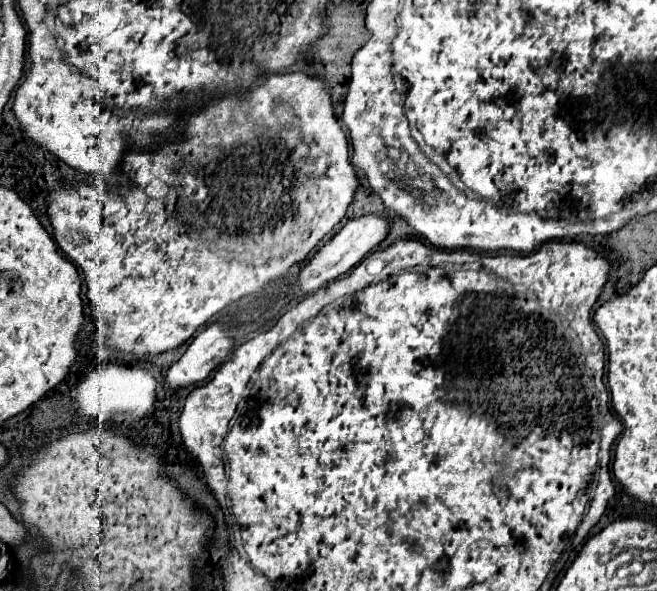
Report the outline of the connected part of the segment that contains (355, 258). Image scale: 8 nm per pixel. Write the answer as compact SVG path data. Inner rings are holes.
M363 215L363 217L357 217L357 219L351 219L315 257L311 257L305 267L301 269L299 273L299 279L297 279L297 285L301 291L315 291L323 285L327 285L329 281L333 279L339 279L341 275L345 275L347 271L351 271L373 247L377 247L387 235L389 235L389 229L391 229L391 223L387 217L383 215Z

